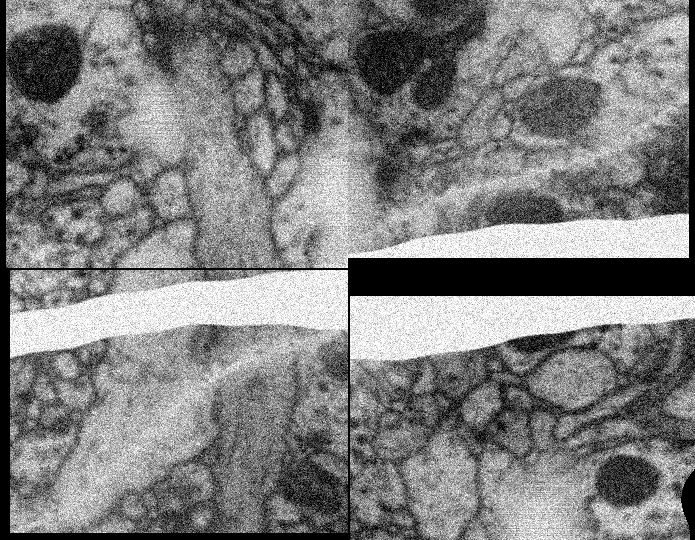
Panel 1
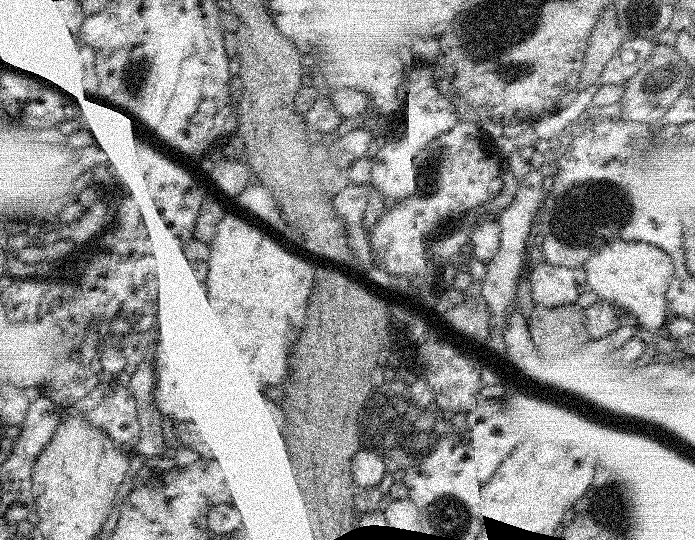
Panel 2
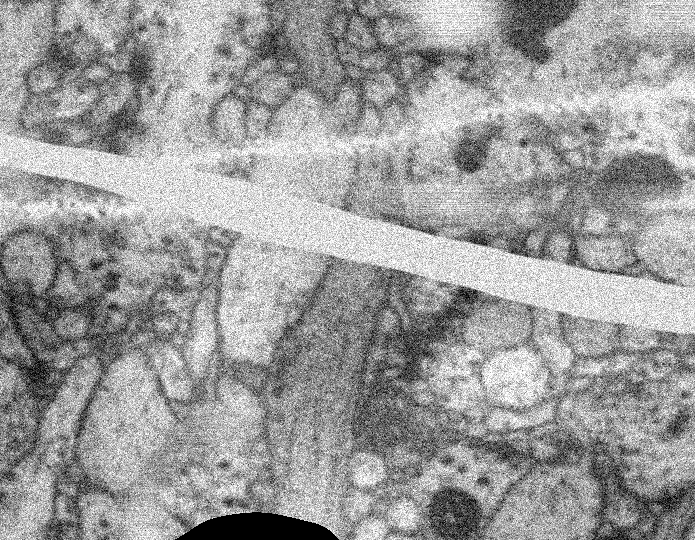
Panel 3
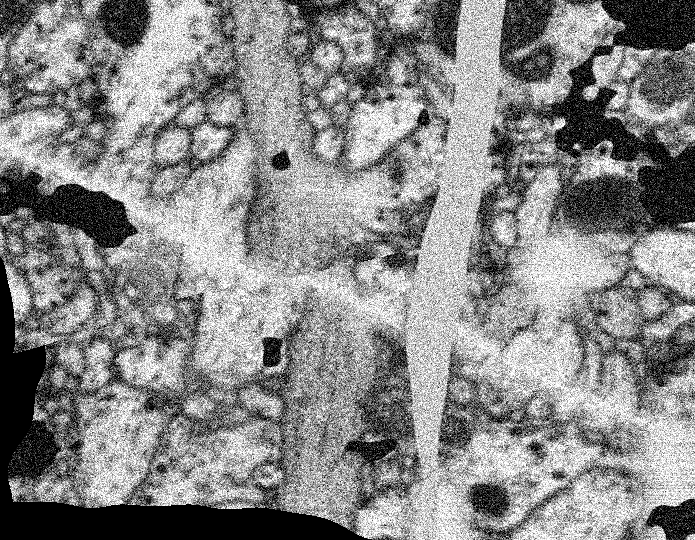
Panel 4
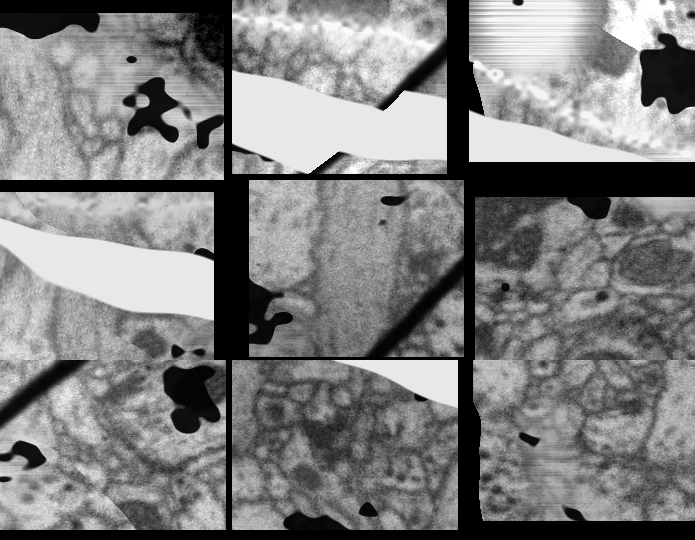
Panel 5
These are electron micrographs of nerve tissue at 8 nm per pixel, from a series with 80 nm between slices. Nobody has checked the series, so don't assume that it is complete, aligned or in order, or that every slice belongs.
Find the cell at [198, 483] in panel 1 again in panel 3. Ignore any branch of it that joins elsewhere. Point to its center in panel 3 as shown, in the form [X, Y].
[236, 397]

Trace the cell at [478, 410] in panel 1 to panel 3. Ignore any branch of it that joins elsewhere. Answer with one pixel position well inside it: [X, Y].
[609, 254]

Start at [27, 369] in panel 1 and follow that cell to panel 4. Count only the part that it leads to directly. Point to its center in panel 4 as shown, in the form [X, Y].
[63, 320]

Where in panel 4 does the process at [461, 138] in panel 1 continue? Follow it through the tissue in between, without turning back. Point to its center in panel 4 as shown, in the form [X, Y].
[604, 68]

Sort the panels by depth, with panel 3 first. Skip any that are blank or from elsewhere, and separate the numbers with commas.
3, 2, 4, 5, 1

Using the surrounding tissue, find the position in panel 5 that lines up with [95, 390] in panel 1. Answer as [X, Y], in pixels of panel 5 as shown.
[663, 375]

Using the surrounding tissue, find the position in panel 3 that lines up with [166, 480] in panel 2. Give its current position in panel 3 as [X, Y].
[209, 445]

